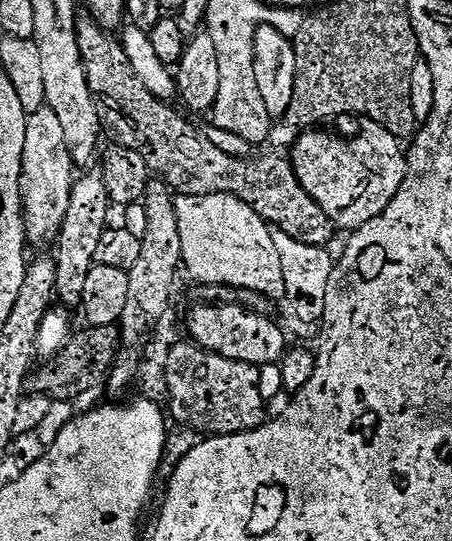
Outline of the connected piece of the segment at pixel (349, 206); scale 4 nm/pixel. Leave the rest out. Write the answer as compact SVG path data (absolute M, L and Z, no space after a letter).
M342 110L331 115L324 126L323 132L318 126L298 132L292 155L294 173L339 229L357 230L379 216L402 189L408 156L398 145L399 137L367 116Z

